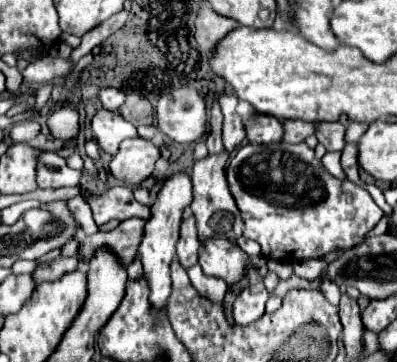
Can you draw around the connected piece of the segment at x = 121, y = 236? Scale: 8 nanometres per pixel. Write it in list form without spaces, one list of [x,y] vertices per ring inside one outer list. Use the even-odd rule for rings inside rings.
[[[132,217],[132,219],[122,221],[112,231],[106,231],[106,233],[98,231],[96,235],[84,237],[80,251],[78,251],[78,257],[88,261],[92,257],[92,253],[96,251],[96,247],[106,245],[106,247],[114,249],[114,253],[120,257],[122,265],[128,267],[138,257],[138,247],[140,247],[142,235],[144,235],[144,223],[146,223],[144,219]]]

